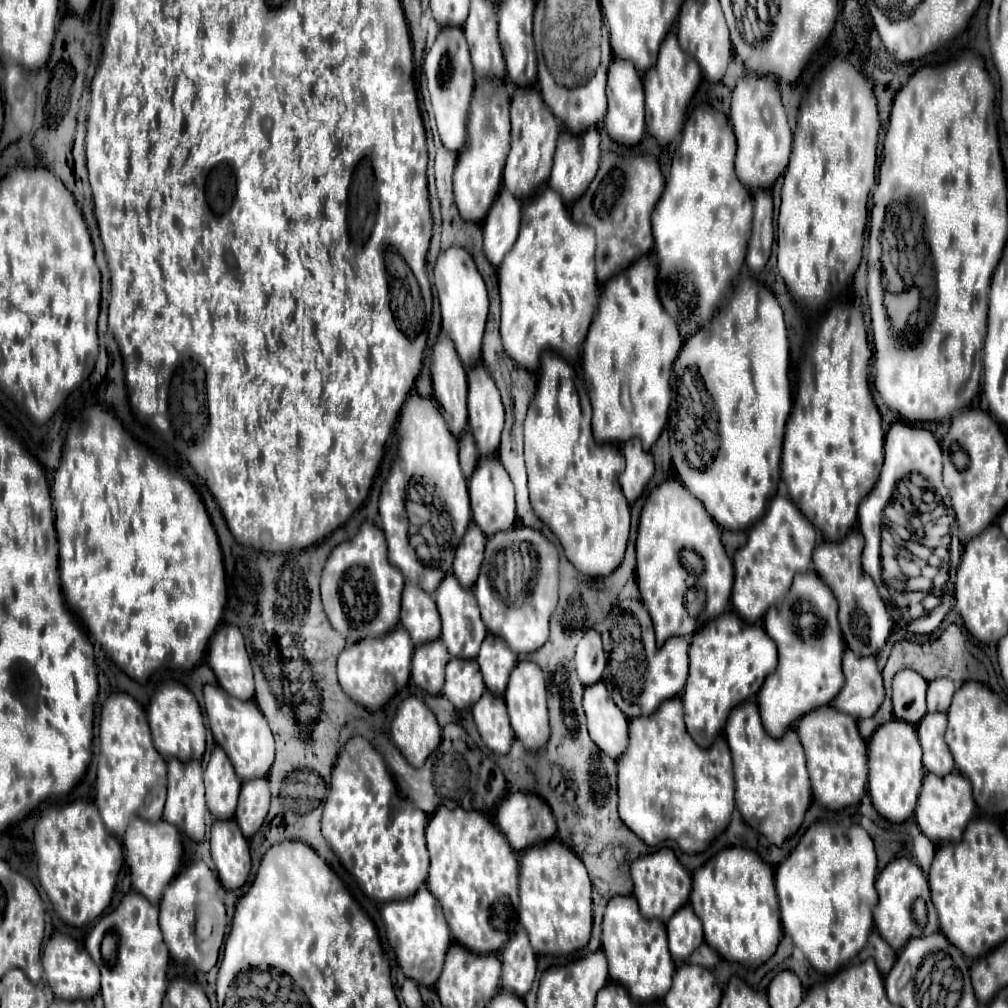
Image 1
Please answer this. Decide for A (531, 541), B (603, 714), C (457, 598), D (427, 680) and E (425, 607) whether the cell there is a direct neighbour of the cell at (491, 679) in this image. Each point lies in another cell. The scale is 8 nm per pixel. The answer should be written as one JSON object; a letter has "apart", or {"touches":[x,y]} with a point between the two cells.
{"A":{"touches":[505,643]},"B":"apart","C":{"touches":[480,645]},"D":"apart","E":"apart"}

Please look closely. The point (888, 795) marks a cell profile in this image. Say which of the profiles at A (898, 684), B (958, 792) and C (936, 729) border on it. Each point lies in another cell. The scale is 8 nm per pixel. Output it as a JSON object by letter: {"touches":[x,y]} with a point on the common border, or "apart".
{"A":{"touches":[905,720]},"B":{"touches":[918,795]},"C":{"touches":[920,748]}}

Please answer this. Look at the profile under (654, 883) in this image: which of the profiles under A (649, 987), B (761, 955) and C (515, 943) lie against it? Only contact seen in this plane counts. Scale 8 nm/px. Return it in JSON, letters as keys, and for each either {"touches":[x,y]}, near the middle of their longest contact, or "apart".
{"A":{"touches":[642,914]},"B":{"touches":[691,888]},"C":"apart"}

